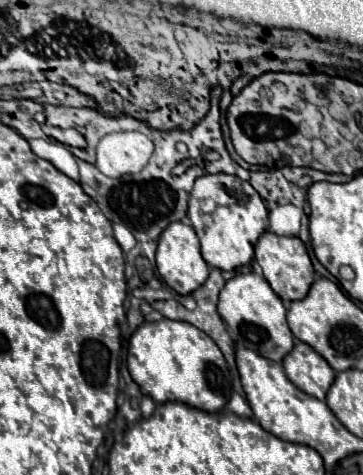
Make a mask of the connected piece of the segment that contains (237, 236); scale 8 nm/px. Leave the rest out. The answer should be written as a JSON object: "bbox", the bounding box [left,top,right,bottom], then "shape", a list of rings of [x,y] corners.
{"bbox":[188,174,268,270],"shape":[[[206,174],[194,182],[188,200],[188,218],[200,238],[202,258],[220,270],[236,270],[254,260],[254,242],[268,230],[268,210],[260,194],[238,176]]]}

